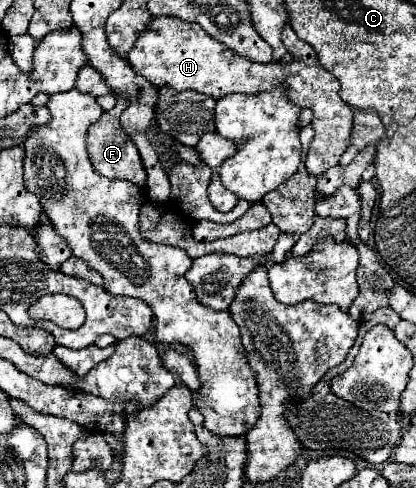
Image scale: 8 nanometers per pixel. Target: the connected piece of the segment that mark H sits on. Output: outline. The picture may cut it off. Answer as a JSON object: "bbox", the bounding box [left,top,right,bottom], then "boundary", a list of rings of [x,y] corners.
{"bbox":[128,17,352,175],"boundary":[[[156,17],[150,29],[140,33],[128,59],[130,65],[134,65],[132,69],[146,77],[154,89],[160,89],[164,85],[176,91],[194,89],[216,101],[232,93],[256,95],[282,85],[288,93],[290,103],[300,109],[312,109],[310,125],[314,129],[314,139],[306,155],[306,169],[312,175],[322,175],[326,173],[326,169],[334,167],[340,161],[342,149],[346,149],[346,145],[350,143],[352,107],[340,99],[338,79],[320,65],[312,45],[298,39],[290,25],[286,25],[286,29],[282,31],[282,41],[286,51],[292,55],[290,63],[258,64],[246,61],[224,43],[212,39],[198,23],[186,23],[178,17]]]}

